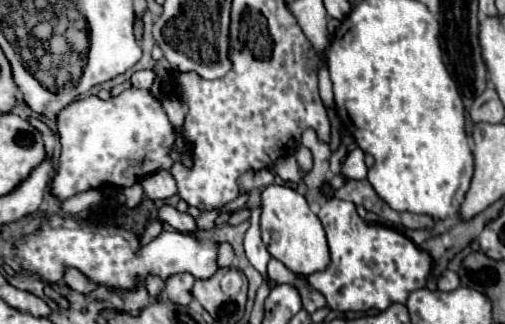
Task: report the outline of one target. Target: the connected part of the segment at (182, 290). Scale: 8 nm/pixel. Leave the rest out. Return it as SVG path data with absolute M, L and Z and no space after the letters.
M188 272L174 274L166 280L166 294L176 304L190 304L192 284L194 284L194 276L190 276Z

